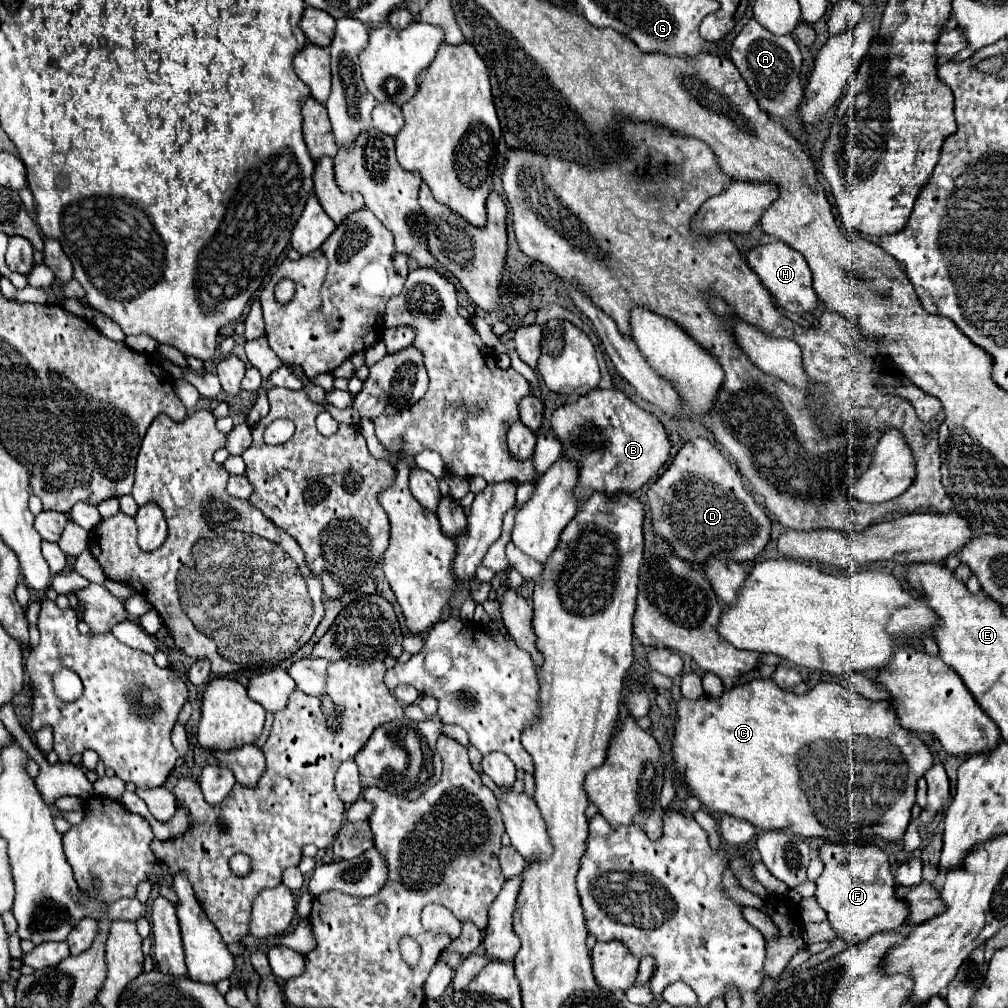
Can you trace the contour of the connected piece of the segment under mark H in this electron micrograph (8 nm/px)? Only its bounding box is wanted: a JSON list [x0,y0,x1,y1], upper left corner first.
[746,242,818,312]

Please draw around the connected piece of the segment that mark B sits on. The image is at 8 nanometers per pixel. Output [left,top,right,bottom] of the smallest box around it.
[550,388,670,500]

